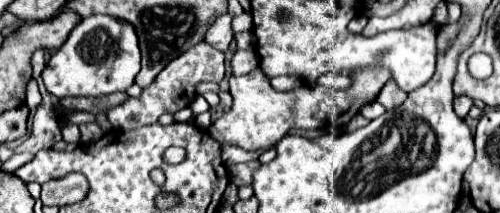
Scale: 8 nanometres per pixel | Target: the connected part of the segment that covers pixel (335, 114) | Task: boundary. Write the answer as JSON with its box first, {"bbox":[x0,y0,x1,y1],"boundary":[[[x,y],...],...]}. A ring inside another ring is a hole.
{"bbox":[208,67,390,151],"boundary":[[[260,67],[252,69],[242,77],[230,77],[230,95],[234,97],[234,105],[220,119],[212,121],[208,133],[216,137],[220,143],[234,143],[242,149],[256,151],[262,147],[276,145],[284,133],[292,127],[298,129],[322,129],[322,127],[342,127],[346,125],[366,103],[372,103],[380,89],[390,79],[390,71],[386,67],[368,67],[356,69],[350,73],[352,85],[346,91],[334,91],[324,85],[302,85],[298,89],[280,93],[270,85],[270,79],[262,73]]]}

